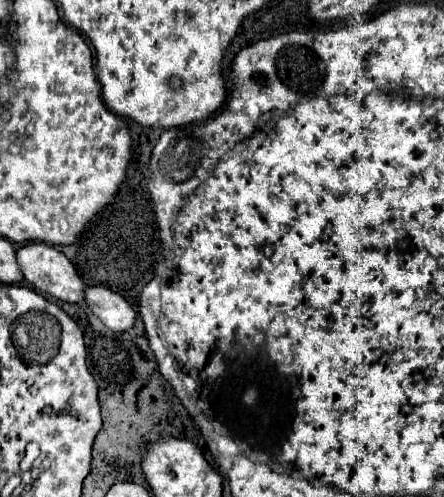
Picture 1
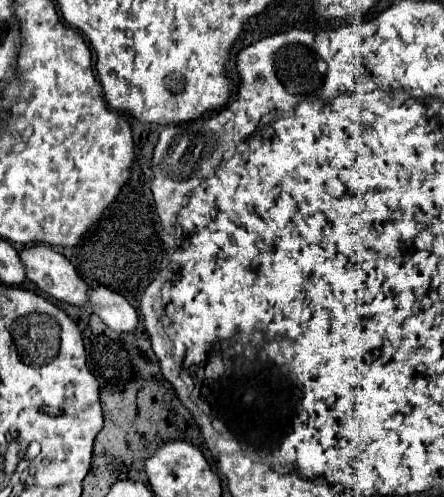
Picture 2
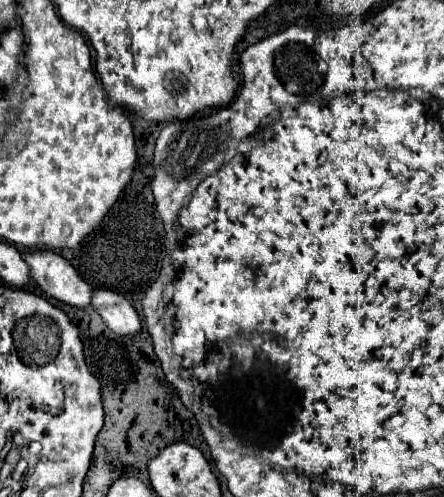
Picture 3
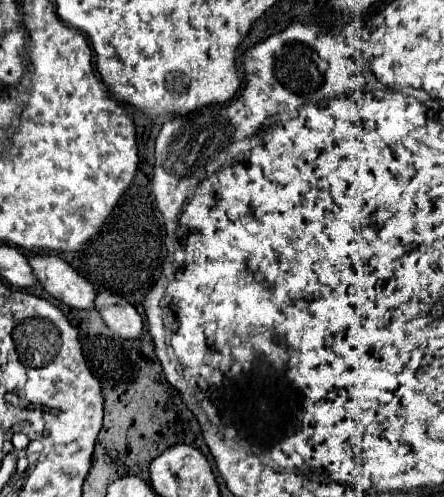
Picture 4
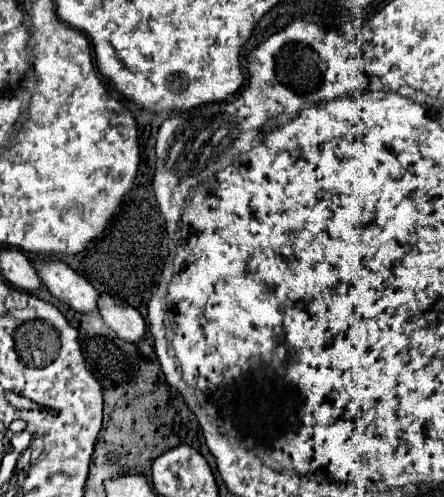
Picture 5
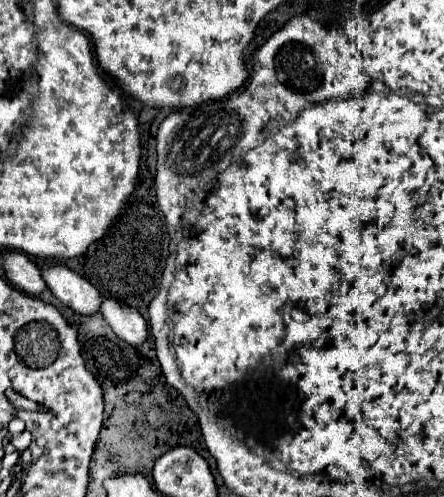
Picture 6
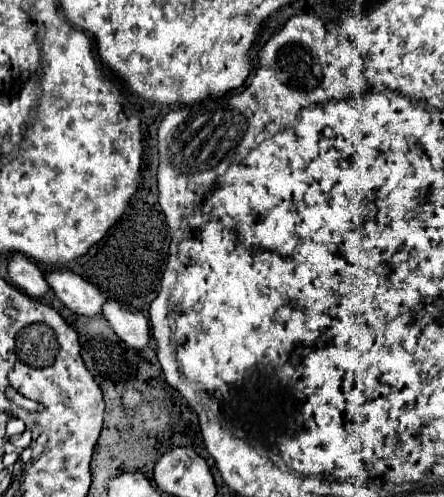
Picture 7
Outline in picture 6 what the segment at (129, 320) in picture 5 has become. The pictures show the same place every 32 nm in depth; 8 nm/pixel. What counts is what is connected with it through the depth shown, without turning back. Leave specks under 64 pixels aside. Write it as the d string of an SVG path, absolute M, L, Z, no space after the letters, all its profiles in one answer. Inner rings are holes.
M106 298L100 312L110 328L116 332L116 336L122 338L126 344L140 348L148 340L148 324L136 308L120 304L114 298Z

